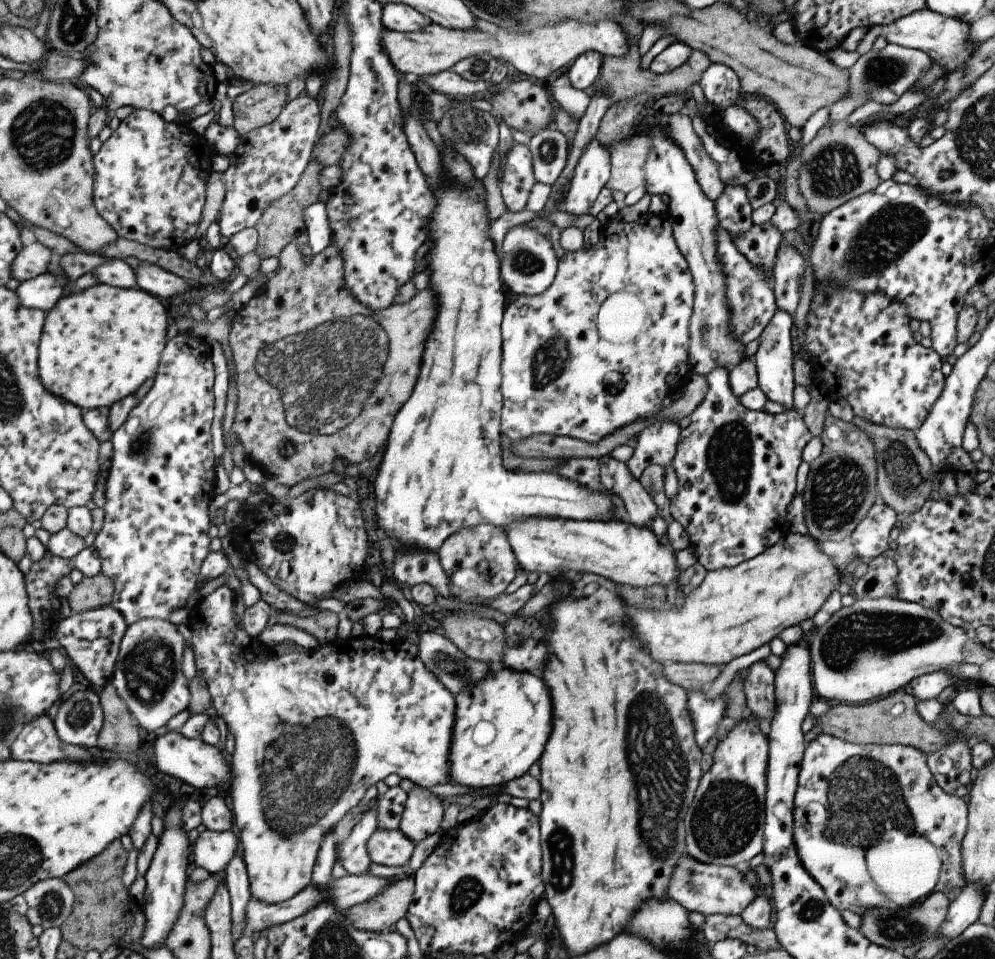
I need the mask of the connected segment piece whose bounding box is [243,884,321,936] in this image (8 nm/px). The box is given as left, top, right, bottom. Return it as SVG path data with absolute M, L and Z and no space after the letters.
M310 884L284 903L267 904L257 899L251 900L247 905L247 924L243 936L257 936L273 925L296 919L314 907L320 899L321 893Z

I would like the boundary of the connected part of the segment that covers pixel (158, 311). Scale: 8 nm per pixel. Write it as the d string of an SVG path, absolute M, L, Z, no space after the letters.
M98 283L83 292L62 297L47 312L39 343L39 376L42 385L61 400L81 410L109 408L134 395L141 385L157 374L167 346L168 312L159 299L135 288L112 287Z

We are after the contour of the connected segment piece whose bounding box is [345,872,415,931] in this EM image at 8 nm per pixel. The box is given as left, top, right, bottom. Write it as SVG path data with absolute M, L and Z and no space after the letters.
M410 872L368 903L347 909L345 916L359 930L386 931L406 917L415 892L414 884Z

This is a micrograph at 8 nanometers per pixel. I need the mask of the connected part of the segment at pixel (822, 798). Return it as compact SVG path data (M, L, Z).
M820 733L815 740L806 746L801 763L799 786L797 788L794 809L794 843L801 864L808 874L824 890L826 899L838 911L850 910L862 915L869 909L877 907L910 907L931 896L936 890L947 893L950 890L962 890L965 886L963 869L961 866L961 845L967 832L969 811L962 797L944 792L936 783L927 766L927 756L920 750L903 745L858 745L848 743L831 736L829 733Z

